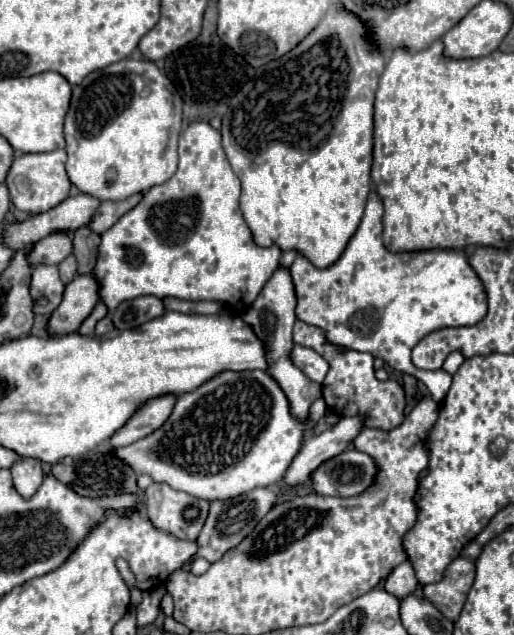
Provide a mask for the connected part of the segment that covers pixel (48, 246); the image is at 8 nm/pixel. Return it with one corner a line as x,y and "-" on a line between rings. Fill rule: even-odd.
52,233
40,239
34,251
28,255
30,265
58,265
72,253
72,235
70,233

